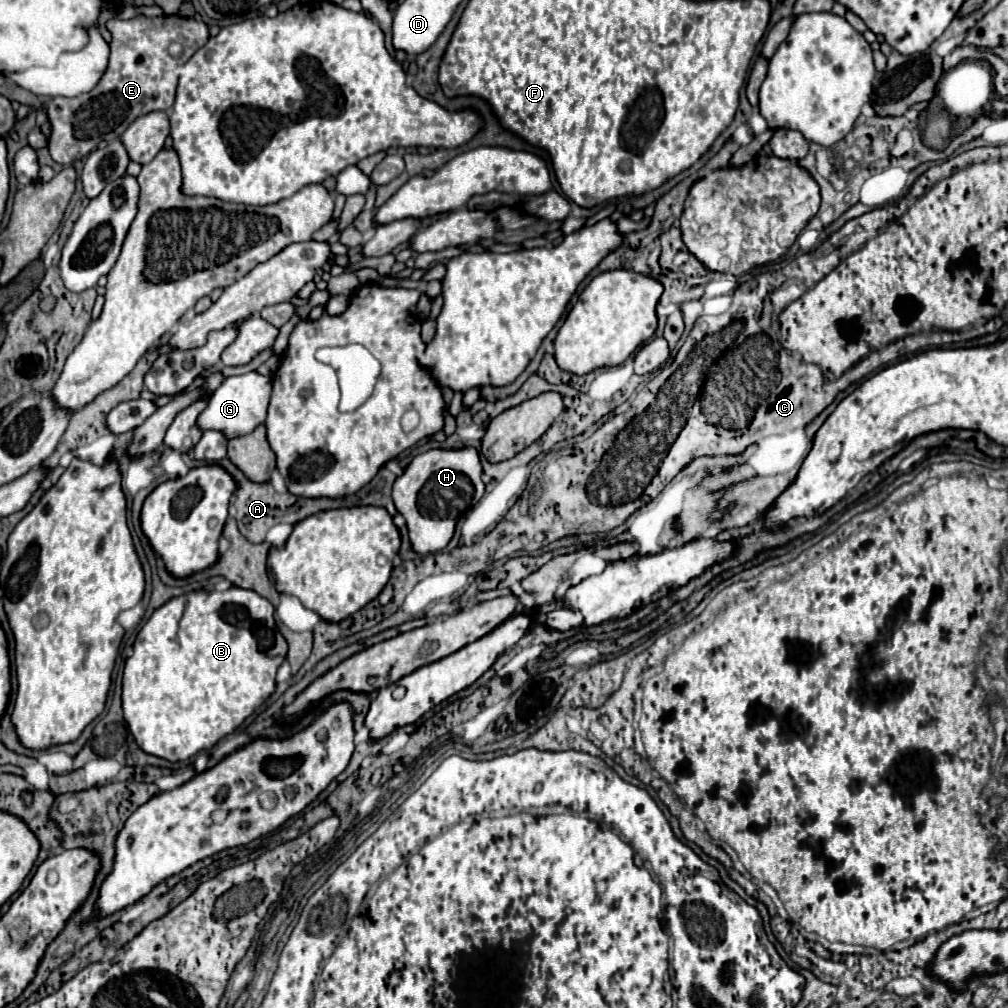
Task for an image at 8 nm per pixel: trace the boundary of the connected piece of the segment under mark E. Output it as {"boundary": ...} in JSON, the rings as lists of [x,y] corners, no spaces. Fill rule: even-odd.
{"boundary":[[[163,14],[157,18],[135,16],[131,20],[111,18],[107,22],[107,30],[113,38],[111,58],[101,82],[87,94],[75,98],[57,96],[49,102],[49,154],[57,164],[69,166],[71,162],[93,152],[99,142],[119,138],[127,126],[143,114],[155,110],[167,112],[175,100],[179,66],[209,40],[209,28],[205,22],[197,22],[195,18],[185,18],[179,14]],[[173,42],[183,46],[183,54],[179,58],[169,54],[169,46]]]}

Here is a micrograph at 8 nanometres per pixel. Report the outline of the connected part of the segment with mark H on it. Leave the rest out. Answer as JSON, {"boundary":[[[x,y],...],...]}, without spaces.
{"boundary":[[[471,446],[433,448],[411,460],[393,484],[393,502],[407,522],[411,548],[417,554],[441,552],[449,544],[457,520],[471,510],[485,492],[481,474],[479,454]]]}

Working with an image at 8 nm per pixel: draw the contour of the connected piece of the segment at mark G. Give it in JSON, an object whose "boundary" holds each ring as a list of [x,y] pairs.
{"boundary":[[[257,372],[231,376],[219,386],[219,390],[215,390],[215,394],[211,394],[209,404],[199,416],[197,424],[201,430],[221,430],[225,432],[227,438],[249,434],[255,426],[265,422],[269,396],[271,396],[271,378],[261,376]]]}

